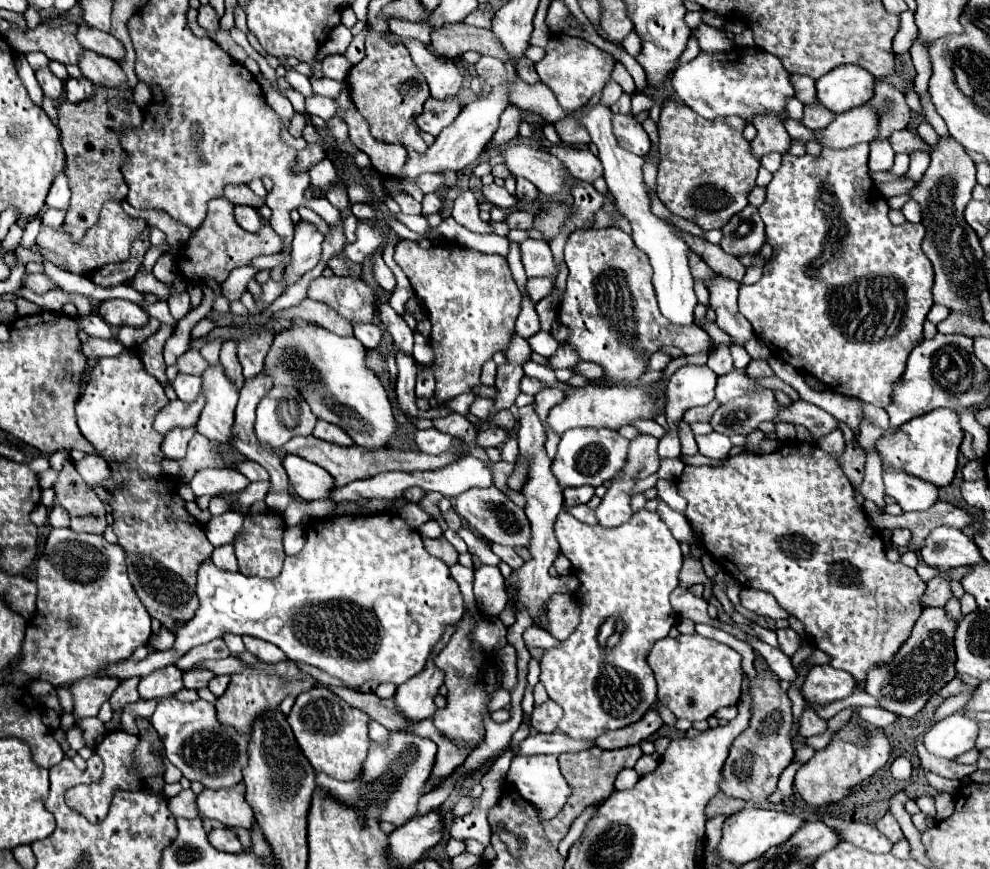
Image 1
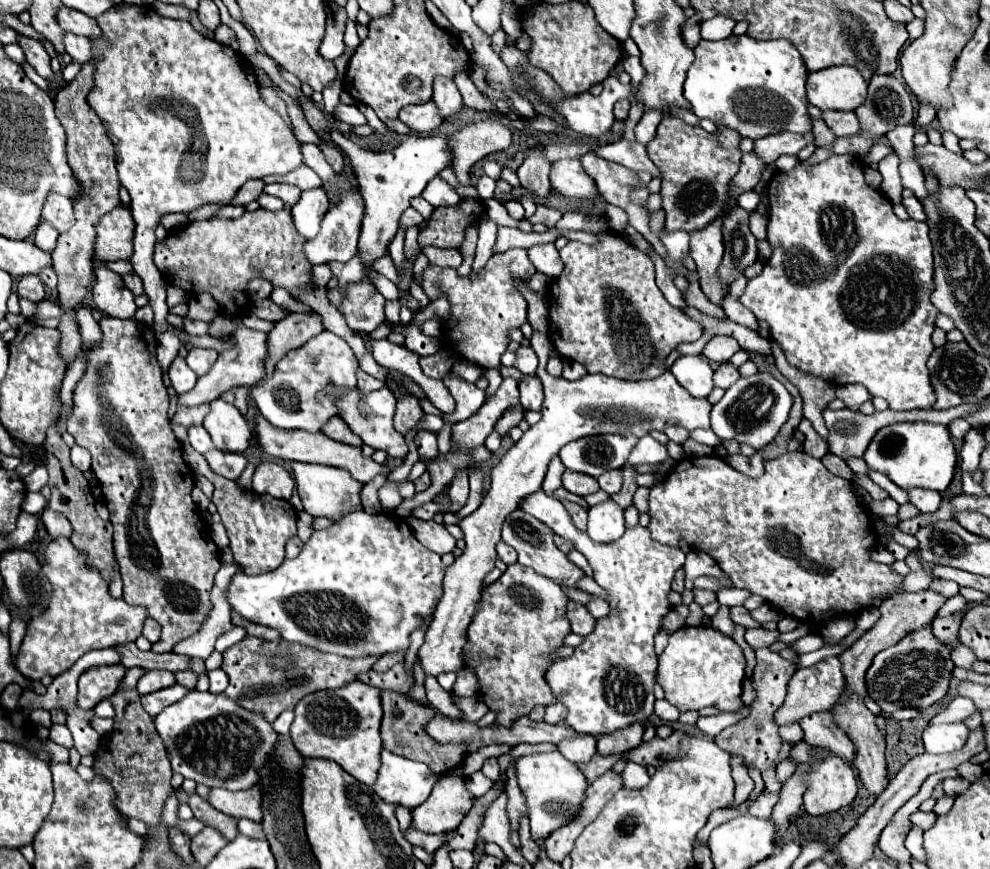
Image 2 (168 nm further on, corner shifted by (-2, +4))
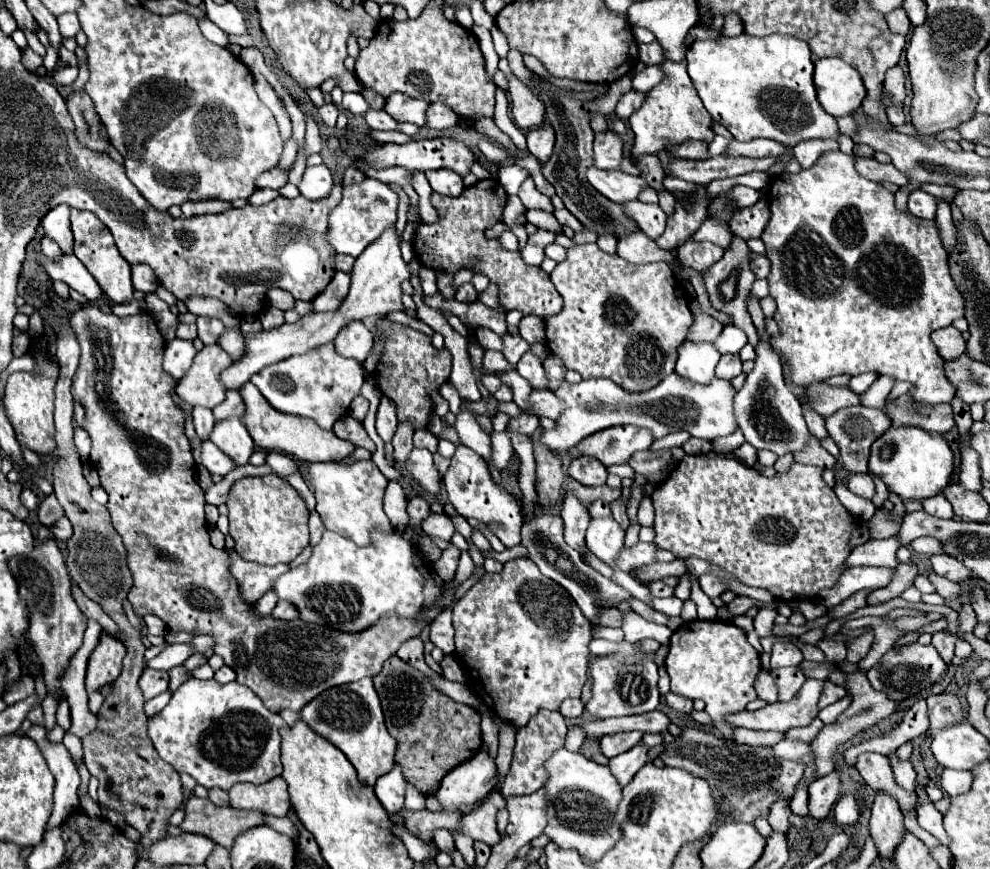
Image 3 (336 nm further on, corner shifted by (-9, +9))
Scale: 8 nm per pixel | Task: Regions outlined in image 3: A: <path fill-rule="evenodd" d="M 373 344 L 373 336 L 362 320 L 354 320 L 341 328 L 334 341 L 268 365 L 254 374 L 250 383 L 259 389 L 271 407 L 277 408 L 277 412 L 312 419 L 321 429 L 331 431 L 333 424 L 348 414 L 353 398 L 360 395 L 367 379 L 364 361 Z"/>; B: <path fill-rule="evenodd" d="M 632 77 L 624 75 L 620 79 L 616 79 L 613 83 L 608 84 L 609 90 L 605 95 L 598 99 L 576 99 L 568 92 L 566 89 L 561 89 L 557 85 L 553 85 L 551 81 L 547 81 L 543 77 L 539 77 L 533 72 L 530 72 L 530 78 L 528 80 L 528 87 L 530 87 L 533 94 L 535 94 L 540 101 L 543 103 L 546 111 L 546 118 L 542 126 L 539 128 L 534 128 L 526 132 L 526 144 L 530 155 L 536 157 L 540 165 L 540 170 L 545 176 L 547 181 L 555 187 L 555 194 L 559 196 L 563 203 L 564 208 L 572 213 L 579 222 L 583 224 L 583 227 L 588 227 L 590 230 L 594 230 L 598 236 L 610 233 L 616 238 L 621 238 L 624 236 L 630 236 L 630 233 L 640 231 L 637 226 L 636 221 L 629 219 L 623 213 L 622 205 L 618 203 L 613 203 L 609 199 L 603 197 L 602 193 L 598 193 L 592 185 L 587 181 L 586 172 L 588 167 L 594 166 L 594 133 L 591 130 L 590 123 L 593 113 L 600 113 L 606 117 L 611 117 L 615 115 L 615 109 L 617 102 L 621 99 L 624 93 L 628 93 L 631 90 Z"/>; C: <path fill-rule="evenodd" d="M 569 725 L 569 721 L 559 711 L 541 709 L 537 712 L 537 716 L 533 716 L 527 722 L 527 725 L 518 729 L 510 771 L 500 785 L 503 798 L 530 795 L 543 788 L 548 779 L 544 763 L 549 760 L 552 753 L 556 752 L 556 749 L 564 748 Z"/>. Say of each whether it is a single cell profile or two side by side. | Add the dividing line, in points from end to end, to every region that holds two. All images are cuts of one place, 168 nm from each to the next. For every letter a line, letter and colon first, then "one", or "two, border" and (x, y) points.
A: two, border (334, 341), (335, 348), (343, 356), (350, 356), (363, 366)
B: two, border (546, 118), (552, 127), (555, 139), (552, 153), (541, 164)
C: one

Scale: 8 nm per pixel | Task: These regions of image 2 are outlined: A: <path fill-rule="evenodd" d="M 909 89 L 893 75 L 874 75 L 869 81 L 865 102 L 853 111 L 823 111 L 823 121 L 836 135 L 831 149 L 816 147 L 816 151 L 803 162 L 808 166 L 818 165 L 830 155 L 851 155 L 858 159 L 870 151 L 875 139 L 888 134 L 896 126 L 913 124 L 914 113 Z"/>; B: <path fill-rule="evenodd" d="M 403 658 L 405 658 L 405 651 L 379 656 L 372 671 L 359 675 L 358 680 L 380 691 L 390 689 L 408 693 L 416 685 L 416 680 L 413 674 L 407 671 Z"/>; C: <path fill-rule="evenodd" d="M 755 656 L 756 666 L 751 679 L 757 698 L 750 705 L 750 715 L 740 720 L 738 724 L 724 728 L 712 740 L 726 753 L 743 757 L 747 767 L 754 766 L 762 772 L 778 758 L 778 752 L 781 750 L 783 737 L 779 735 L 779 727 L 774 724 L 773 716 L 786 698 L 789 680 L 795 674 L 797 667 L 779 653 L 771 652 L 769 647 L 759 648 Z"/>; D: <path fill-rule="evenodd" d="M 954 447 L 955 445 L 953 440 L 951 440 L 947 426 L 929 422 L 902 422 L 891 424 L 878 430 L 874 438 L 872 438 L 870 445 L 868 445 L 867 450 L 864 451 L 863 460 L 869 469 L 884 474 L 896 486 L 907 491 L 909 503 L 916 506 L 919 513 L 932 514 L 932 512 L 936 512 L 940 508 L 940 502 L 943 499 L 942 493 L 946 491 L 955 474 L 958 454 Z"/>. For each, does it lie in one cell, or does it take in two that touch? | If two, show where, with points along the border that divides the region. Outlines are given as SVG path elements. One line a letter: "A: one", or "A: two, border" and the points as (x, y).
A: two, border (853, 110), (859, 122), (860, 130), (854, 135), (837, 137)
B: two, border (402, 661), (398, 661), (382, 672), (372, 669)
C: one
D: two, border (907, 491), (910, 488), (927, 488), (934, 489), (941, 494)

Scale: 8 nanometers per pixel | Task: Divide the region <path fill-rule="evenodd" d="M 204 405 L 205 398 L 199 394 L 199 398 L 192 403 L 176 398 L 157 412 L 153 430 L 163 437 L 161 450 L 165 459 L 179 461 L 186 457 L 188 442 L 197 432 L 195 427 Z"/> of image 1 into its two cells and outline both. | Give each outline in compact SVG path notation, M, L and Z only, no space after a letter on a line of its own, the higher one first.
M179 398L163 406L153 419L153 430L161 437L167 437L174 429L196 427L201 410L204 409L205 398L199 398L192 403L182 402Z
M195 427L174 429L167 437L163 437L161 450L165 459L183 460L186 457L188 442L192 439L193 433L196 433Z

